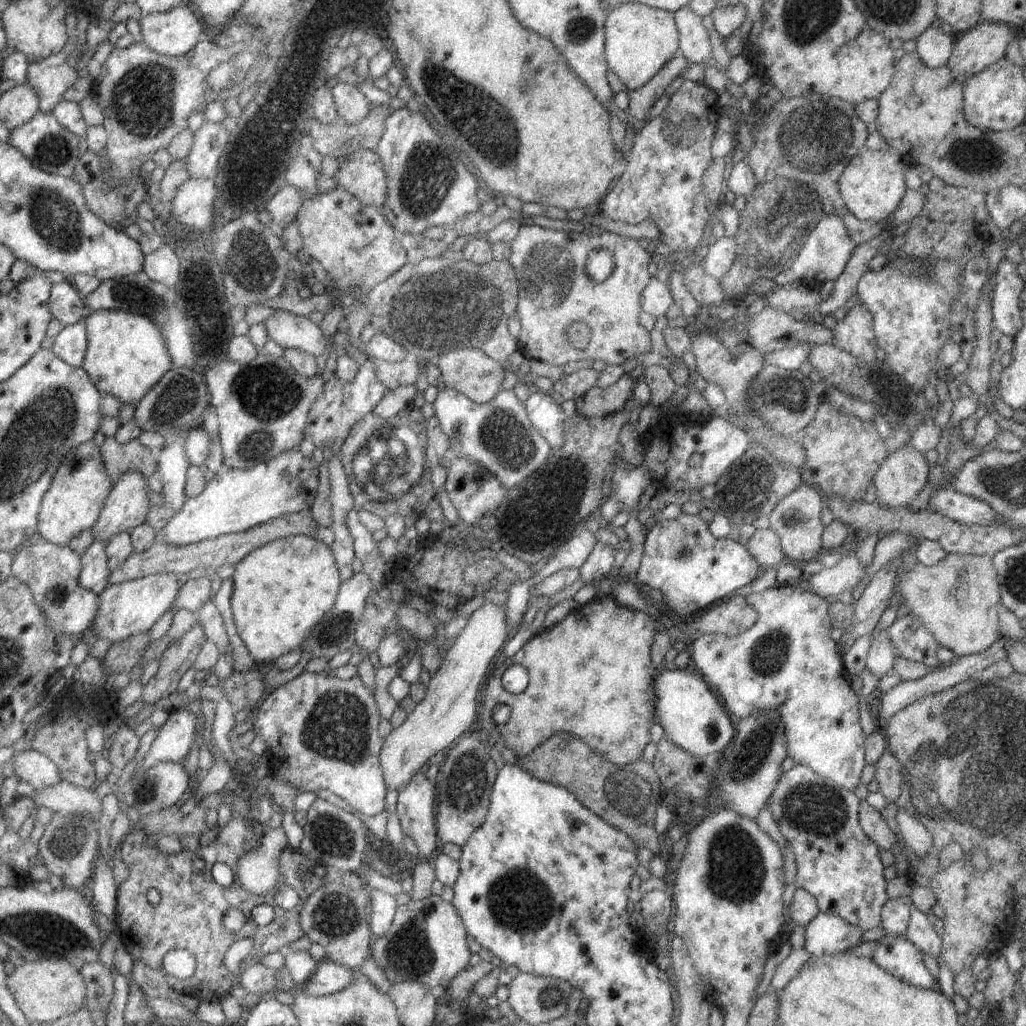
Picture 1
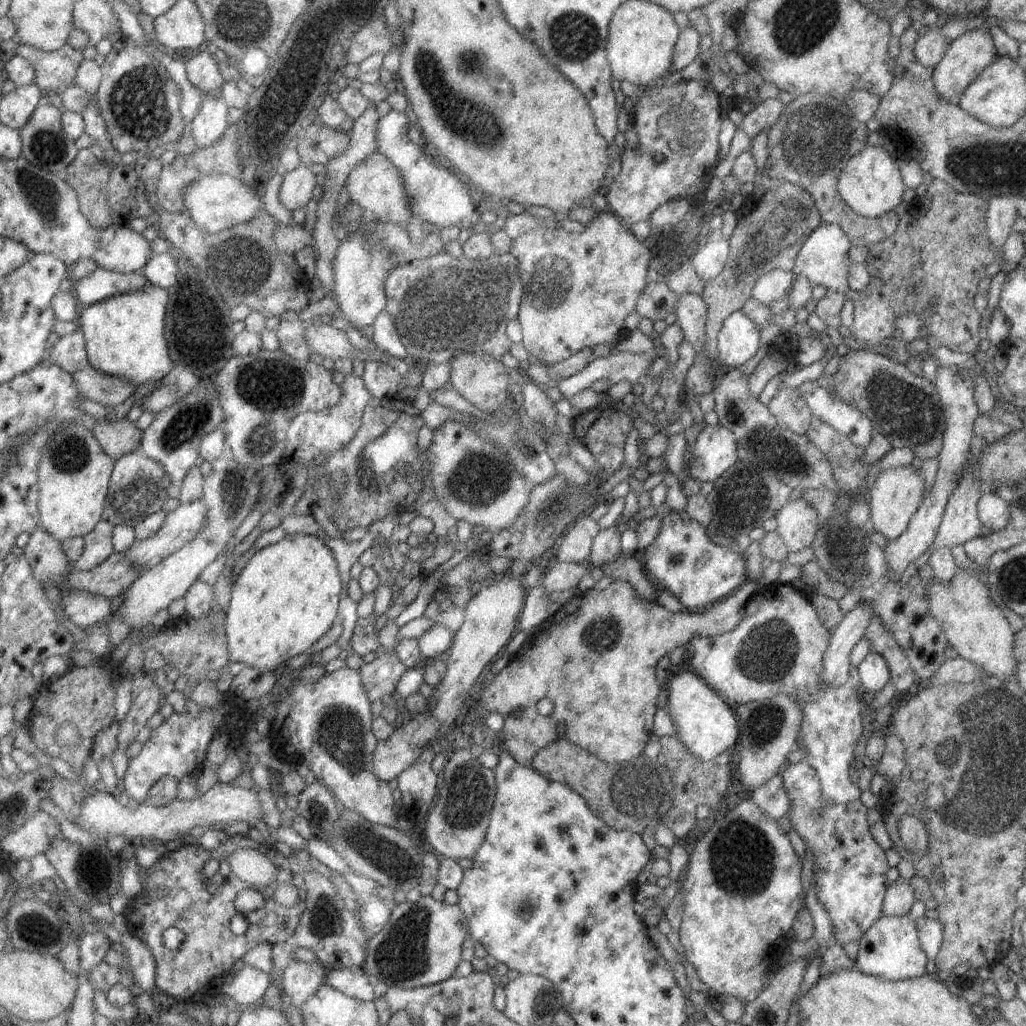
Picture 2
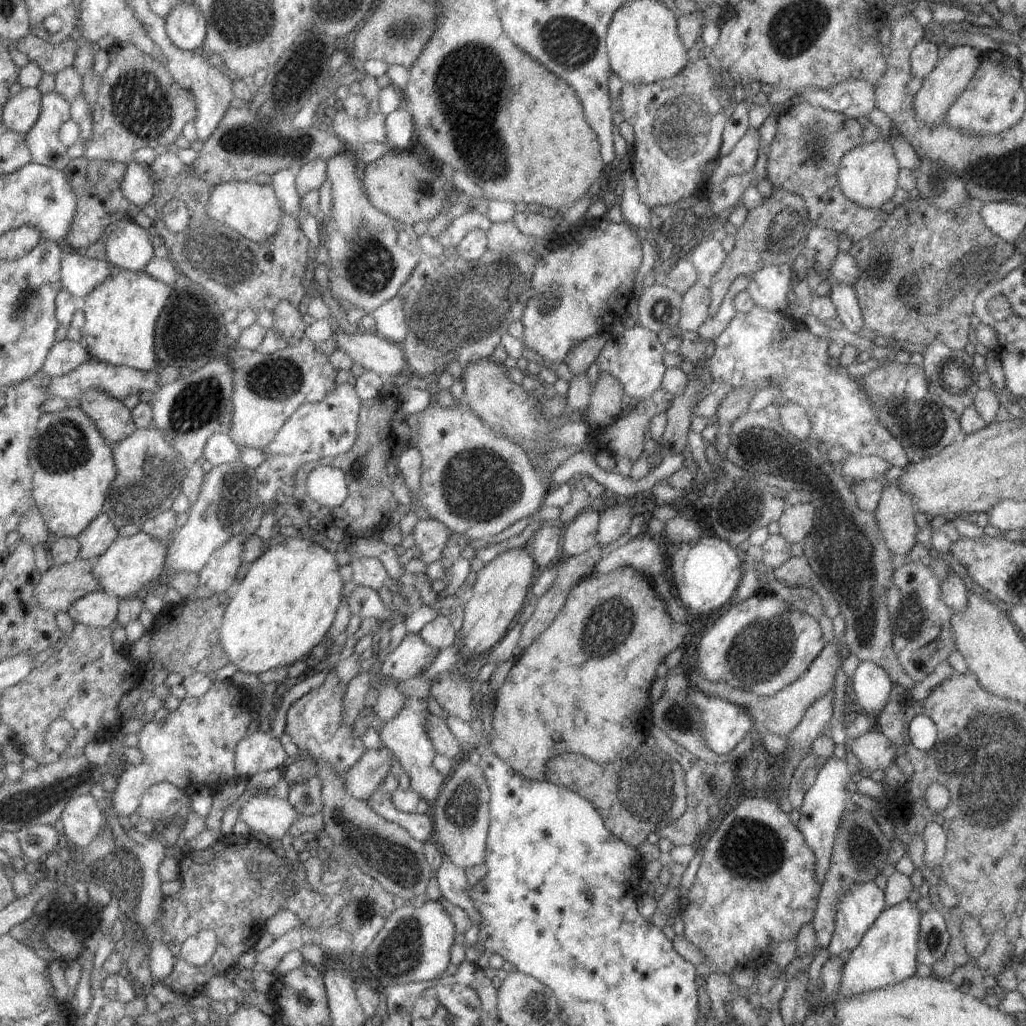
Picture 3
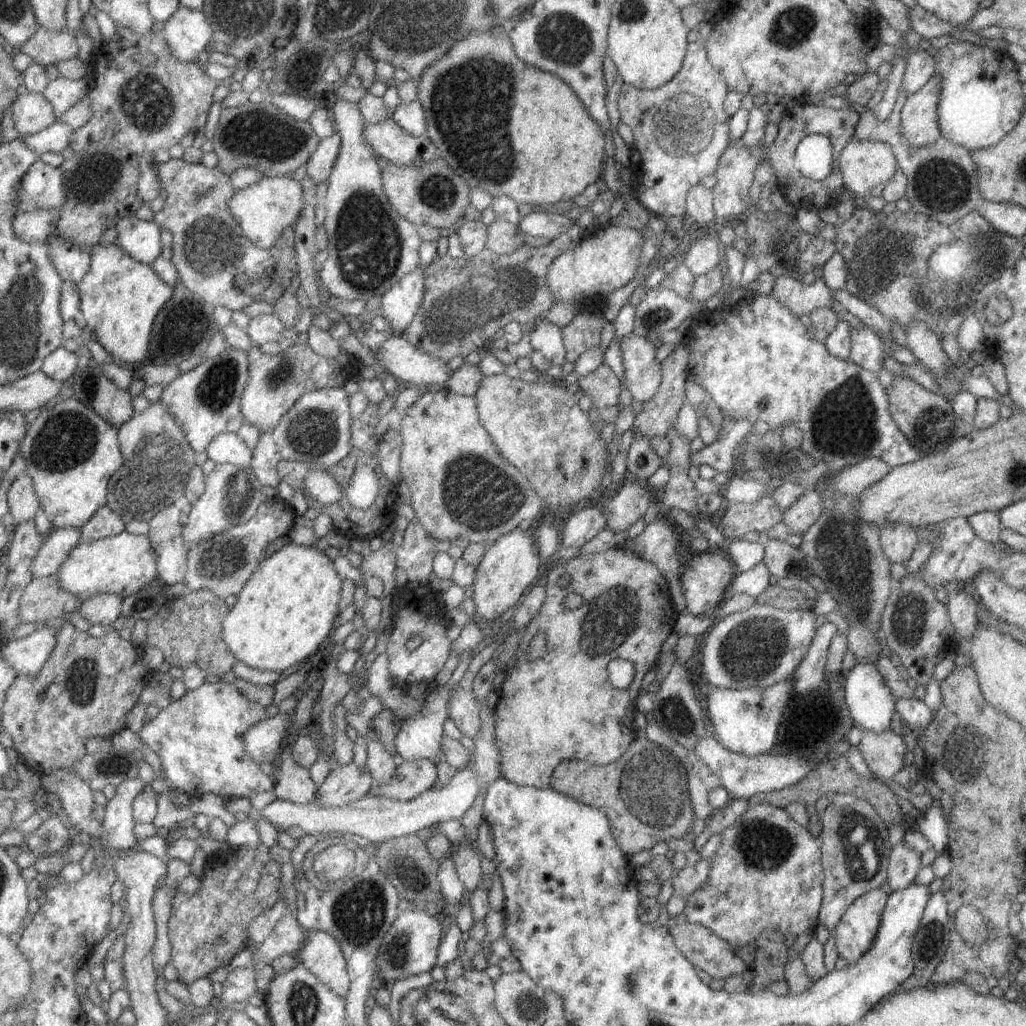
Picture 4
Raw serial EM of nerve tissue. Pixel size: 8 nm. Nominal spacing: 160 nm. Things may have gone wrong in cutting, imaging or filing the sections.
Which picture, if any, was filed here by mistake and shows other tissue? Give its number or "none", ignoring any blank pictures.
none

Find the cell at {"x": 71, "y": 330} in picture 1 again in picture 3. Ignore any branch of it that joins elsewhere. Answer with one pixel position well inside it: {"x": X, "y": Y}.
{"x": 67, "y": 356}

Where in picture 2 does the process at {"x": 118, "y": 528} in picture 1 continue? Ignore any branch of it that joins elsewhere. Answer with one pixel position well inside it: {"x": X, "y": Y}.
{"x": 140, "y": 489}

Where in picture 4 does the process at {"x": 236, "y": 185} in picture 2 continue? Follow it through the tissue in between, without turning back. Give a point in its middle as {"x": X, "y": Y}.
{"x": 265, "y": 210}

